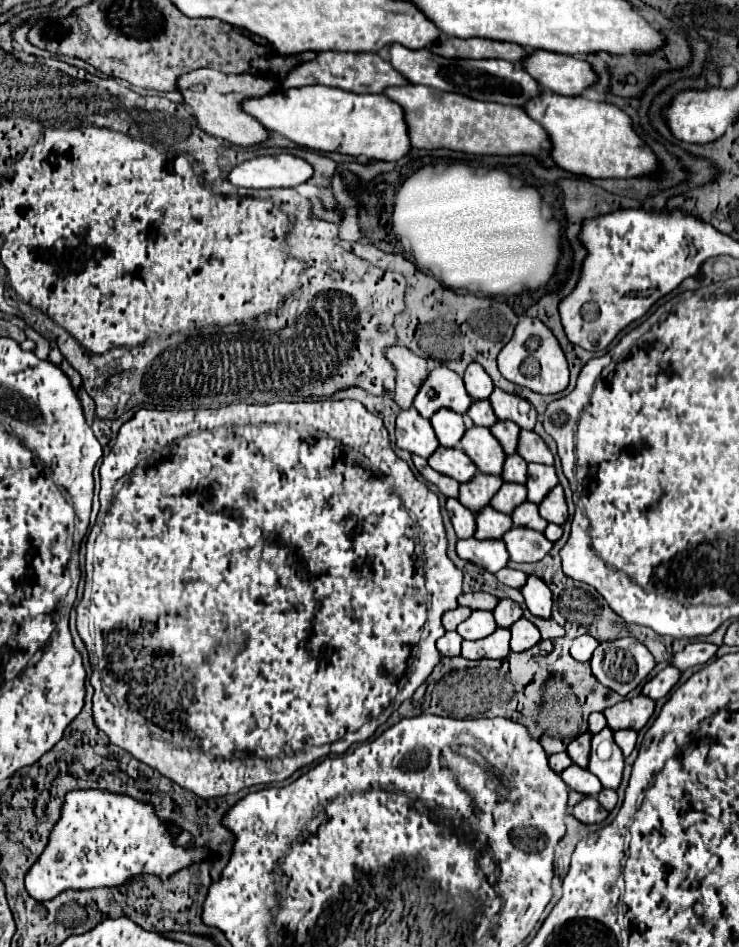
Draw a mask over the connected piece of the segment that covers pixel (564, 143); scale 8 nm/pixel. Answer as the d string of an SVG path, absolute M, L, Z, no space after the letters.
M542 90L538 96L530 98L522 106L522 110L546 130L550 144L552 144L552 150L550 150L552 160L560 168L564 168L572 174L580 174L580 176L588 176L588 178L632 178L632 176L656 172L656 156L636 136L636 132L632 130L630 118L610 102L592 102L592 100L580 98L580 96L562 96L552 90Z

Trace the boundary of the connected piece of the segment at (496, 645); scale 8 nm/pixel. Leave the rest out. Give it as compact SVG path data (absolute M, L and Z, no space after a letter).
M496 628L490 636L482 640L464 640L462 642L462 656L470 660L478 658L504 658L510 652L510 630L508 628Z

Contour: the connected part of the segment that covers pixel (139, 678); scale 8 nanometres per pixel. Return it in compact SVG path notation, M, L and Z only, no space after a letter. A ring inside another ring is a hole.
M318 400L318 402L274 402L274 404L230 404L216 410L138 410L126 424L122 424L116 444L112 446L110 454L104 458L100 466L100 514L98 522L94 526L94 532L90 536L92 542L85 542L85 588L83 597L76 607L76 629L82 636L90 664L92 664L92 686L94 686L94 706L92 716L94 724L110 738L110 742L126 752L130 752L136 760L148 764L150 768L162 772L166 778L182 786L184 790L190 790L192 794L198 794L200 798L216 798L234 794L242 788L254 786L254 784L268 784L268 782L282 782L290 778L298 768L314 764L326 754L342 754L352 744L368 740L370 734L374 734L374 728L384 724L388 716L402 704L402 700L410 698L416 688L430 676L432 668L440 662L440 652L436 648L436 640L446 632L440 618L446 610L452 610L458 606L456 598L462 594L462 572L454 566L454 562L446 556L446 532L440 516L440 502L438 496L432 494L426 484L416 480L410 466L400 460L388 438L388 430L384 428L384 422L368 412L360 402L356 400ZM418 538L422 538L422 574L418 574ZM154 574L170 576L170 602L158 602L154 590Z

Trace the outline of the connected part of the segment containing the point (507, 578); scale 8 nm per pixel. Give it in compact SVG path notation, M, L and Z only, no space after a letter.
M502 568L496 572L496 578L506 584L506 586L512 586L512 588L520 588L524 582L526 582L526 574L524 572L518 572L518 570L512 570L512 568Z

